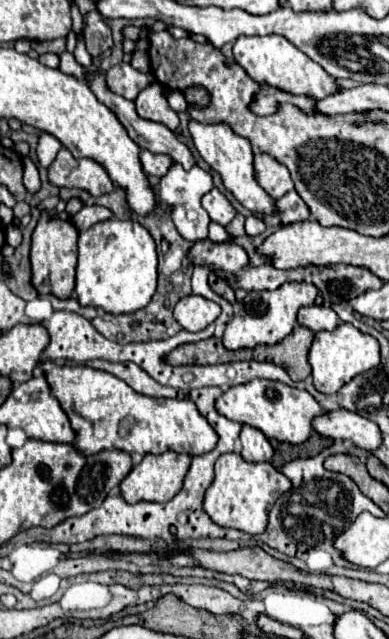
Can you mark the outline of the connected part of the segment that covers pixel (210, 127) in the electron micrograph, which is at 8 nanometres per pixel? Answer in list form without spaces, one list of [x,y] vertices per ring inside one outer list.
[[[190,120],[188,122],[192,140],[196,150],[200,152],[200,156],[210,164],[210,168],[214,168],[220,176],[224,186],[234,194],[234,198],[246,206],[248,210],[252,210],[254,214],[262,212],[262,214],[272,214],[276,210],[274,200],[258,186],[256,178],[254,178],[254,166],[252,166],[252,148],[250,142],[238,134],[232,132],[232,128],[226,122],[218,122],[218,124],[202,124],[198,120]]]

